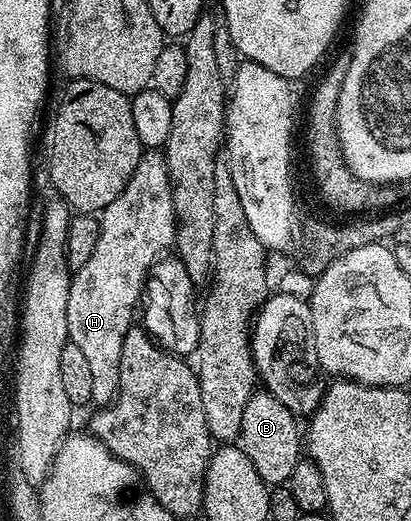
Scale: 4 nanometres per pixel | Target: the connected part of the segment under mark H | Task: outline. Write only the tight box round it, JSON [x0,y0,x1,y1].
[66,150,176,406]

